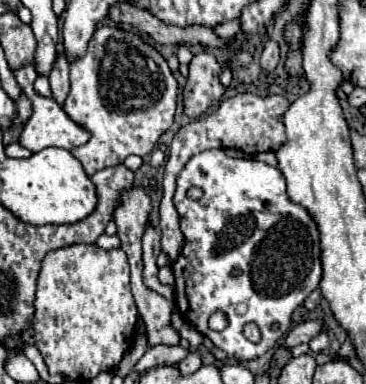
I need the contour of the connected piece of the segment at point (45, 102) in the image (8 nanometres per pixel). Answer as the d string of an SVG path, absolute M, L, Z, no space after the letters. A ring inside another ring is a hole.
M34 96L30 98L34 106L34 114L24 124L20 134L20 144L32 152L40 152L42 148L64 148L72 150L90 140L90 132L70 120L64 108L54 98Z

